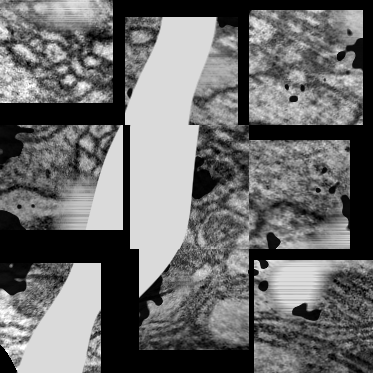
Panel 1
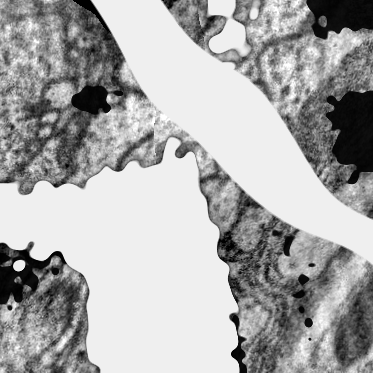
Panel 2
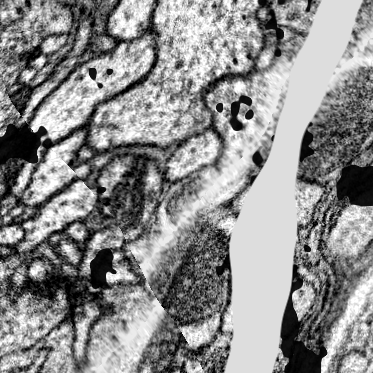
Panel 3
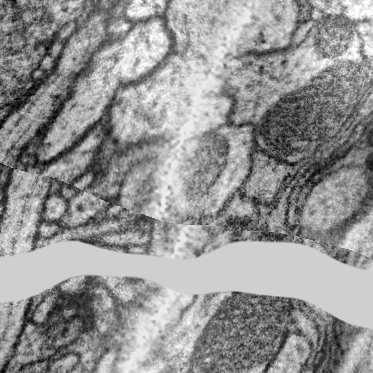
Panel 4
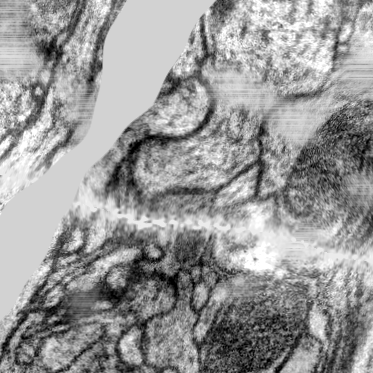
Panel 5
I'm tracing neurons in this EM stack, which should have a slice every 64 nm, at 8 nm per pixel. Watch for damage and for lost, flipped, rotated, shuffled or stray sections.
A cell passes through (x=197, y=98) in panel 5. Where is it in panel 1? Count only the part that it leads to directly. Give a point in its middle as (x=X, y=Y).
(x=307, y=110)

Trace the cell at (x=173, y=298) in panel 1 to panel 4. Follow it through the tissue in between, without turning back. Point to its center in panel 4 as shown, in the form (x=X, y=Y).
(x=294, y=355)

